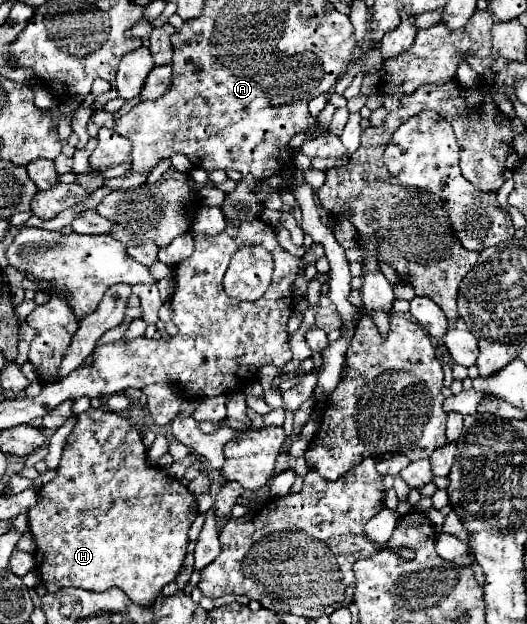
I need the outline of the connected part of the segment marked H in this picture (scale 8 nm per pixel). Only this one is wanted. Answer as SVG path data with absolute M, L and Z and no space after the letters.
M89 409L81 415L77 415L77 423L73 427L73 433L71 433L71 437L63 449L57 477L53 481L45 483L37 491L37 495L39 495L39 499L37 499L35 507L29 509L29 527L37 539L35 569L37 569L41 581L49 593L57 591L59 587L79 587L85 591L105 591L109 587L119 587L127 593L129 599L133 599L133 603L149 605L149 603L153 603L153 599L161 593L161 589L167 583L175 581L175 577L181 569L181 563L185 559L185 553L187 553L187 543L189 543L187 531L197 517L197 503L195 503L195 497L187 491L187 487L183 487L175 477L167 477L167 473L161 467L153 467L147 463L147 449L141 441L141 433L135 429L133 423L129 423L129 419L125 419L117 413L105 411L105 409Z

